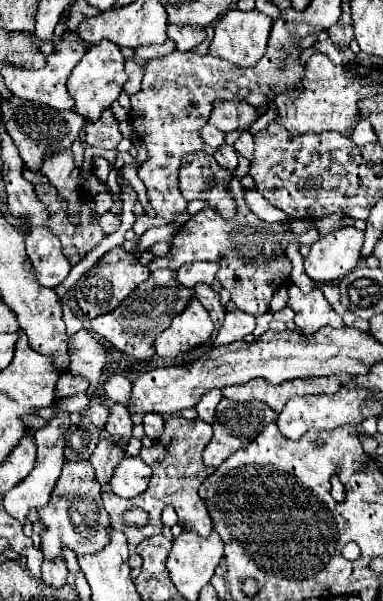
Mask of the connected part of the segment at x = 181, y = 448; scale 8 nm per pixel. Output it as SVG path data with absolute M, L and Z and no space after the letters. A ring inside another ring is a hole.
M170 416L164 424L164 432L162 436L150 446L150 448L142 448L140 450L140 458L152 468L152 478L148 482L148 488L146 492L142 492L140 496L132 498L132 500L124 500L124 498L118 498L116 494L112 492L104 492L102 498L104 498L104 508L106 512L110 514L110 522L112 522L112 528L122 532L126 538L128 538L128 550L130 550L130 558L128 558L128 566L130 568L138 568L142 566L140 560L136 560L136 546L146 540L148 536L154 536L154 534L160 534L160 512L164 506L174 506L176 514L178 514L178 524L182 526L182 530L194 530L198 532L200 536L210 536L212 532L212 522L210 522L210 516L208 516L208 510L202 502L202 498L198 496L198 486L204 482L206 476L210 476L214 472L212 466L204 466L202 462L202 450L204 446L210 442L212 438L212 424L208 422L202 422L200 418L196 420L186 420L182 416ZM130 506L140 506L142 510L146 510L150 514L150 522L140 528L140 532L136 532L136 528L128 528L120 522L120 516L124 510L128 510Z

